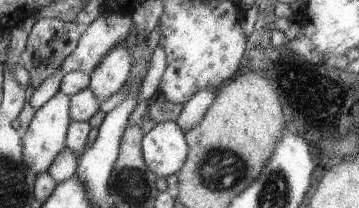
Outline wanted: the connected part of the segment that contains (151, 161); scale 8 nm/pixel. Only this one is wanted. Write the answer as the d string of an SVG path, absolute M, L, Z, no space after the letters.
M163 121L142 135L141 154L147 168L156 177L176 174L185 160L188 146L175 121Z

